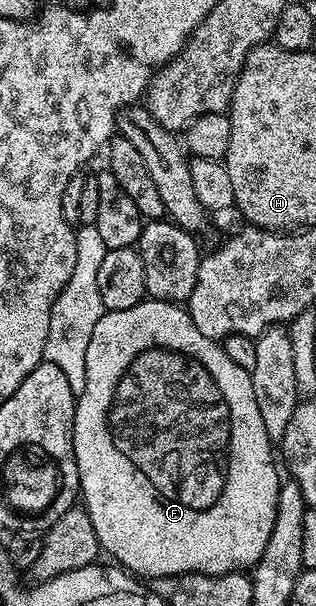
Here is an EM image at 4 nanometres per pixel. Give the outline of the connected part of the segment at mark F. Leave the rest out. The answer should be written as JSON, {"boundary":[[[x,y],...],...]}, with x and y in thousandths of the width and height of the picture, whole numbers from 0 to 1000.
{"boundary":[[[453,495],[453,498],[430,502],[418,508],[392,508],[389,512],[335,512],[332,517],[316,521],[316,528],[304,533],[304,541],[291,546],[291,561],[278,566],[272,620],[275,634],[266,639],[266,647],[241,657],[234,665],[234,744],[241,746],[241,766],[247,767],[253,828],[291,858],[291,871],[304,871],[313,903],[320,903],[332,913],[339,908],[339,911],[364,921],[351,922],[358,922],[383,939],[402,944],[462,941],[459,952],[465,955],[516,954],[525,947],[620,946],[674,947],[687,950],[696,947],[778,944],[801,937],[801,934],[807,934],[823,924],[823,917],[835,917],[835,904],[848,899],[848,884],[861,884],[861,865],[873,865],[873,825],[880,823],[886,787],[880,789],[880,776],[867,771],[867,756],[873,762],[873,743],[854,728],[848,713],[835,713],[835,698],[823,688],[823,672],[810,667],[810,647],[797,647],[791,612],[759,607],[759,601],[747,601],[728,592],[722,581],[709,581],[709,574],[699,568],[674,558],[646,554],[646,548],[633,548],[633,541],[620,541],[620,535],[608,528],[598,510],[579,508],[573,503],[544,498]]]}

